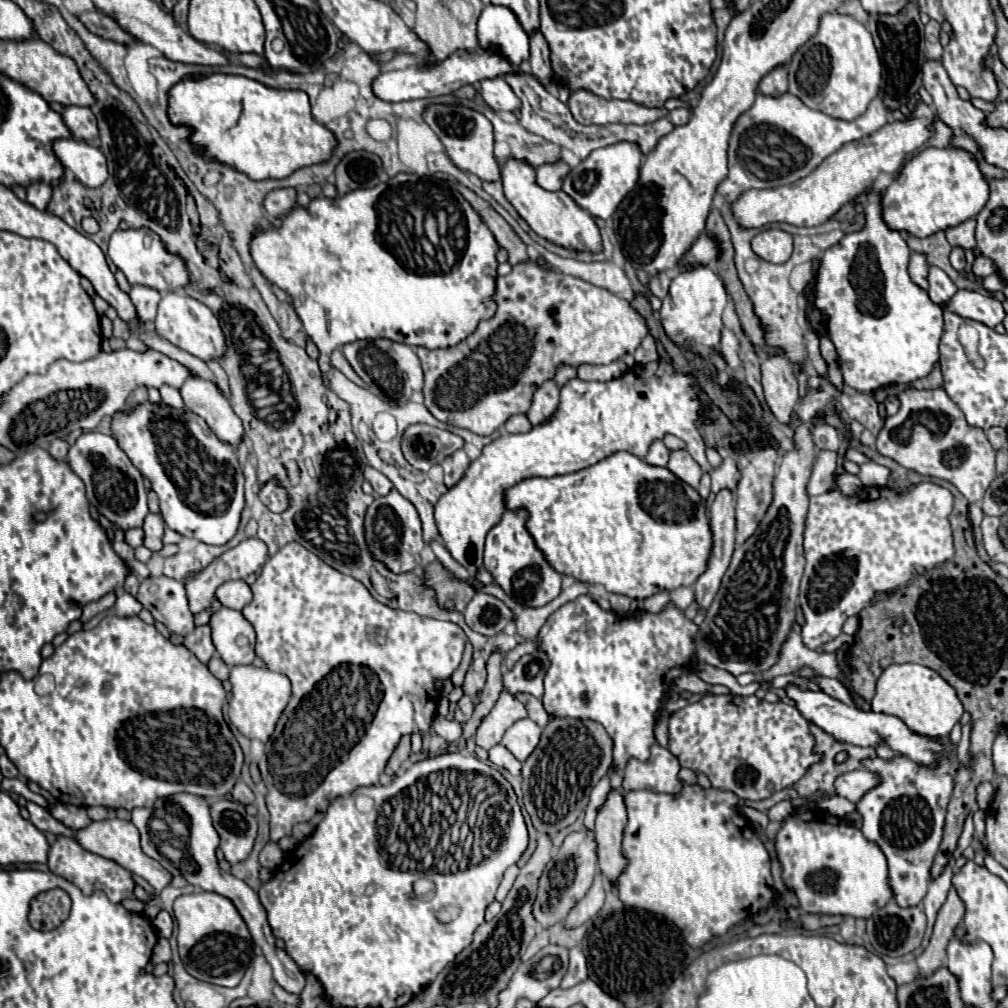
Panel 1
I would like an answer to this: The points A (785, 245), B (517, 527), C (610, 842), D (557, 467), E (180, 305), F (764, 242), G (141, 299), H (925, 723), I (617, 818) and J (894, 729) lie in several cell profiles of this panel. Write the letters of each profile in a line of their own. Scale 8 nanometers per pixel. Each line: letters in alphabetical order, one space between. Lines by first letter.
A F
B
C I
D
E
G
H
J

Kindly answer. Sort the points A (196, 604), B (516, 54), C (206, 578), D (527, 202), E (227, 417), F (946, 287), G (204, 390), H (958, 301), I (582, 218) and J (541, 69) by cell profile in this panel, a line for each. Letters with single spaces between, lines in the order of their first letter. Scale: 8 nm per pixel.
A C
B
D I
E G
F
H
J

